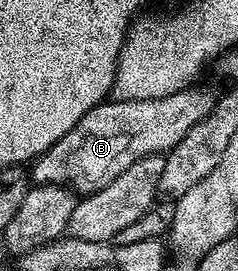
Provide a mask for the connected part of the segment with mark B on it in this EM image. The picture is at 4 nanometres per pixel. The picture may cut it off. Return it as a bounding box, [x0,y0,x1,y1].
[31,87,217,195]

